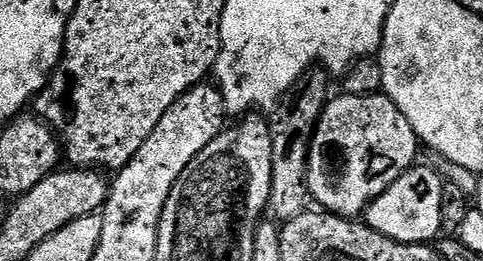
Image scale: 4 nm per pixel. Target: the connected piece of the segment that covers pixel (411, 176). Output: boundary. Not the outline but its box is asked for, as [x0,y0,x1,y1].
[365,163,444,245]

